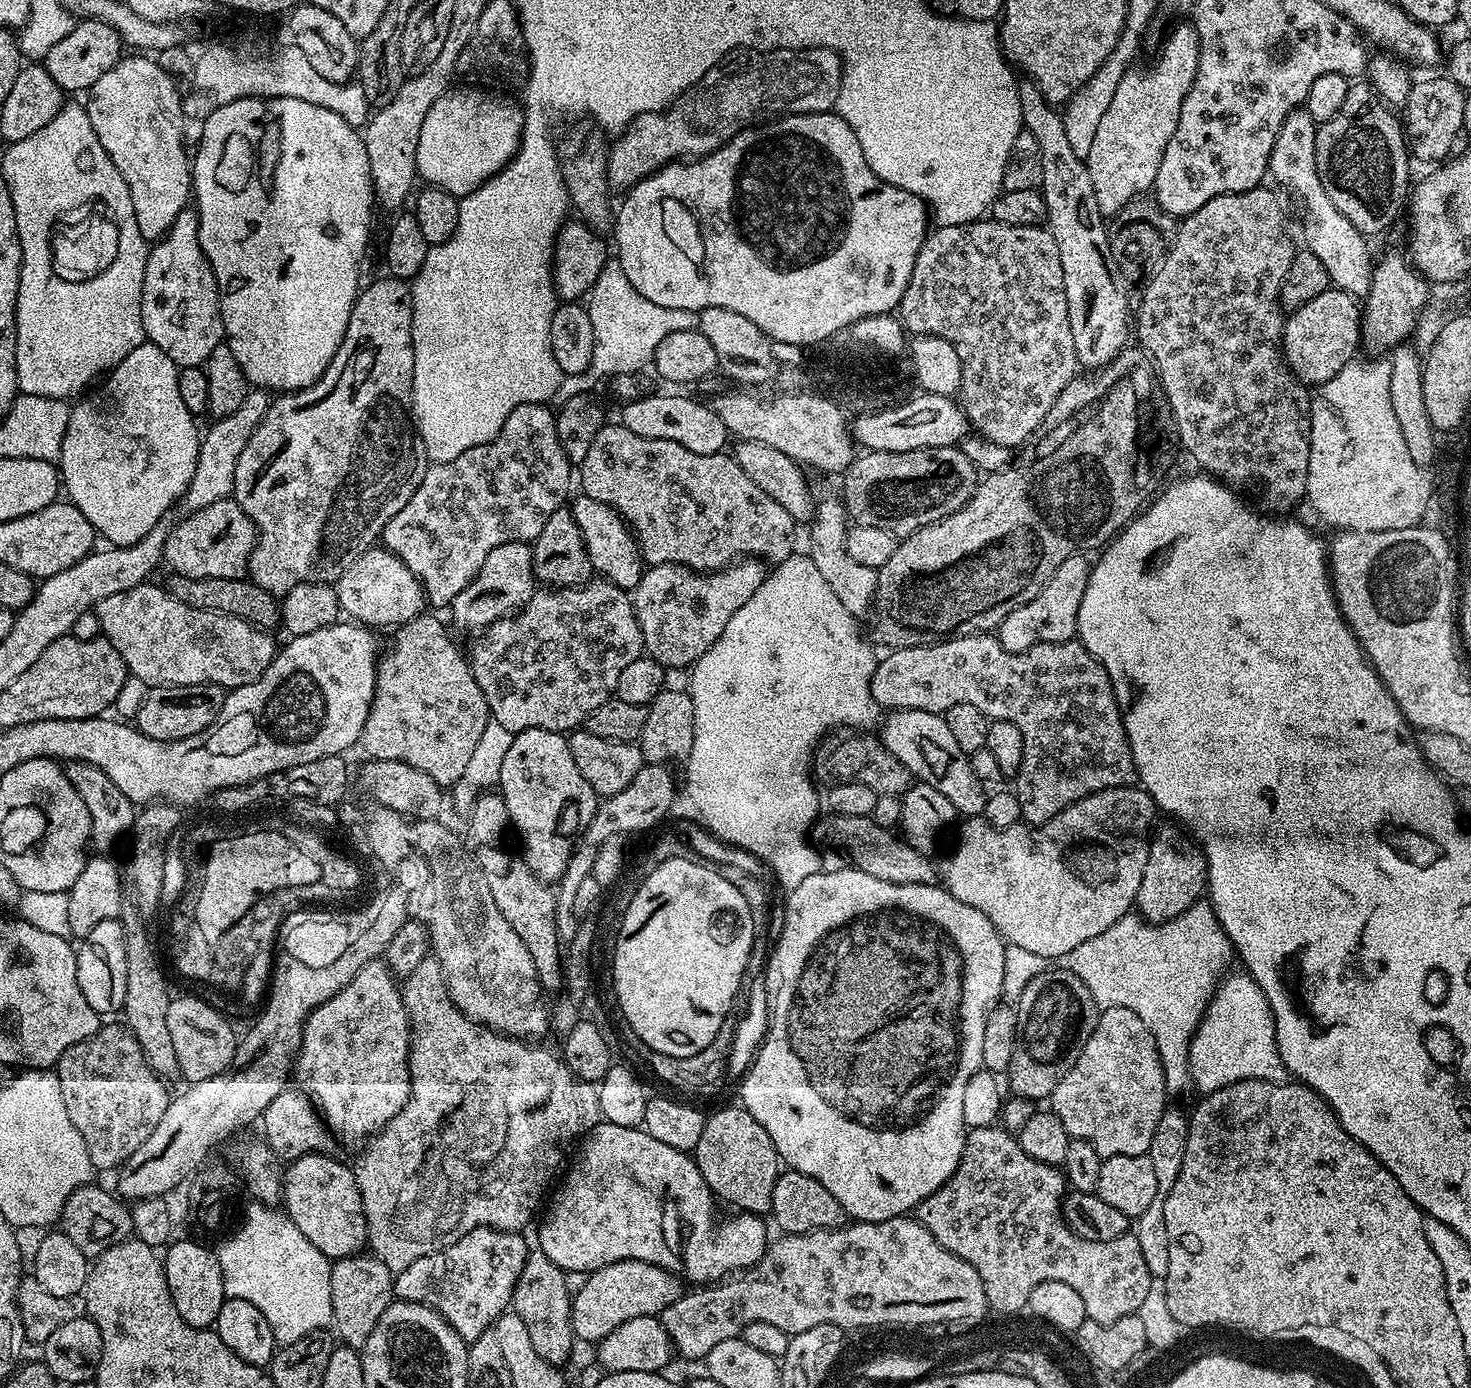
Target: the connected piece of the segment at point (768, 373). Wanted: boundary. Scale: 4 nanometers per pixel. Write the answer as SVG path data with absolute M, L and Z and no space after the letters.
M725 307L704 308L698 315L698 330L706 335L718 354L721 371L726 371L732 379L744 383L741 385L752 386L748 384L768 382L780 371L780 365L773 354L773 341L750 318L745 318L734 310L726 310Z

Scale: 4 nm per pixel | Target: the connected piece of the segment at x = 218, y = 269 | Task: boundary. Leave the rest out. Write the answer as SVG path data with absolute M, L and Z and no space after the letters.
M255 96L229 104L216 104L213 109L204 120L200 145L196 152L194 148L190 163L194 207L198 214L198 240L214 270L214 278L220 291L224 340L230 350L234 350L234 358L238 358L238 366L242 366L242 374L246 374L249 385L260 390L271 390L276 394L297 392L300 388L309 388L330 366L338 346L342 346L352 307L362 287L360 263L363 262L364 251L368 248L368 235L372 232L372 208L374 209L370 158L366 158L366 146L362 142L361 133L353 130L346 118L338 118L334 110L314 106L314 102L277 96Z

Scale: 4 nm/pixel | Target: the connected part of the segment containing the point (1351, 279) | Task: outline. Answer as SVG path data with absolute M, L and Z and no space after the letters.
M1297 110L1288 115L1274 142L1269 164L1270 176L1282 187L1292 188L1293 194L1300 199L1300 204L1308 215L1307 251L1314 253L1326 266L1326 274L1330 274L1332 279L1331 287L1350 292L1357 298L1364 298L1372 286L1374 271L1374 256L1372 260L1372 252L1368 249L1370 240L1356 229L1354 222L1350 222L1350 218L1346 218L1342 210L1338 210L1338 206L1334 206L1334 202L1330 202L1330 194L1326 194L1322 186L1316 165L1317 127L1316 120L1310 118L1307 110Z

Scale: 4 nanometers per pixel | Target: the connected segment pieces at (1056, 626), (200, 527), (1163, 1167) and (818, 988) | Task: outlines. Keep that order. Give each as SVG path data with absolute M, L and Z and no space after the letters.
M1084 554L1066 558L1066 562L1062 562L1058 570L1054 570L1054 574L1044 583L1044 588L1037 596L1006 614L998 629L1000 641L1006 650L1025 652L1039 644L1061 644L1077 635L1079 610L1092 573L1088 559Z
M235 498L210 502L210 506L197 512L188 512L185 517L185 520L178 521L176 525L173 523L169 527L168 537L164 543L163 563L169 564L175 575L186 578L234 578L235 580L242 580L248 576L248 563L258 533L254 522L242 510L242 506L238 506Z
M1165 1107L1158 1122L1158 1130L1154 1130L1154 1138L1146 1153L1154 1166L1154 1175L1158 1178L1158 1190L1154 1190L1154 1199L1150 1201L1148 1209L1142 1215L1135 1217L1134 1234L1138 1238L1138 1246L1142 1249L1146 1270L1150 1270L1154 1278L1163 1278L1166 1270L1170 1270L1170 1234L1166 1231L1166 1198L1170 1190L1174 1190L1174 1182L1178 1182L1178 1170L1182 1170L1182 1158L1186 1158L1188 1121L1189 1117L1185 1113L1183 1116L1176 1108Z
M845 866L837 873L816 872L810 878L803 880L797 888L791 889L787 896L788 909L784 912L784 929L780 932L780 945L777 943L774 948L774 956L776 952L776 972L780 975L780 981L776 984L776 990L774 986L774 999L770 1004L770 1019L764 1041L756 1053L751 1067L739 1081L739 1084L741 1083L739 1103L759 1122L762 1130L766 1130L766 1134L770 1134L770 1142L774 1142L774 1150L779 1154L781 1161L791 1171L801 1172L818 1182L822 1182L822 1186L826 1186L826 1190L830 1190L830 1194L834 1194L834 1198L838 1198L838 1202L843 1206L845 1213L853 1221L882 1222L895 1216L909 1215L921 1202L926 1198L930 1198L930 1194L934 1194L934 1190L938 1190L948 1181L950 1174L954 1174L954 1170L964 1153L966 1125L962 1118L962 1101L966 1094L966 1085L970 1083L970 1078L975 1072L984 1068L982 1046L986 1038L988 1013L996 1007L1004 991L1004 949L1006 941L992 925L990 918L986 914L982 914L982 910L976 910L974 906L970 906L966 902L958 902L958 898L954 898L954 894L950 894L947 888L939 883L895 884L894 882L882 882L882 878L870 878L870 874L866 874L862 870Z

